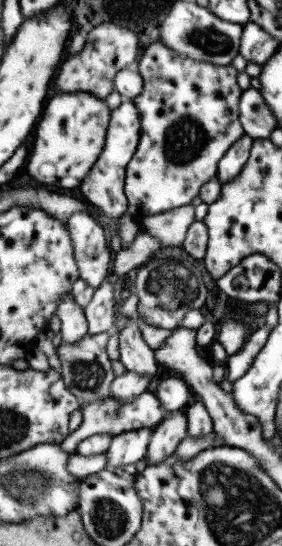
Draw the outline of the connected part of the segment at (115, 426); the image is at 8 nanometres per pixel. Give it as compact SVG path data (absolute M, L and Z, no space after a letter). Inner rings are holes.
M149 390L141 394L135 402L131 404L123 404L119 400L115 400L113 396L99 400L99 402L83 402L82 404L82 423L80 427L73 431L67 439L68 448L66 451L74 452L75 448L85 439L95 437L97 434L121 435L127 432L139 431L141 428L149 428L155 430L165 418L169 418L172 412L167 411L161 403L161 399L157 397L154 390Z

